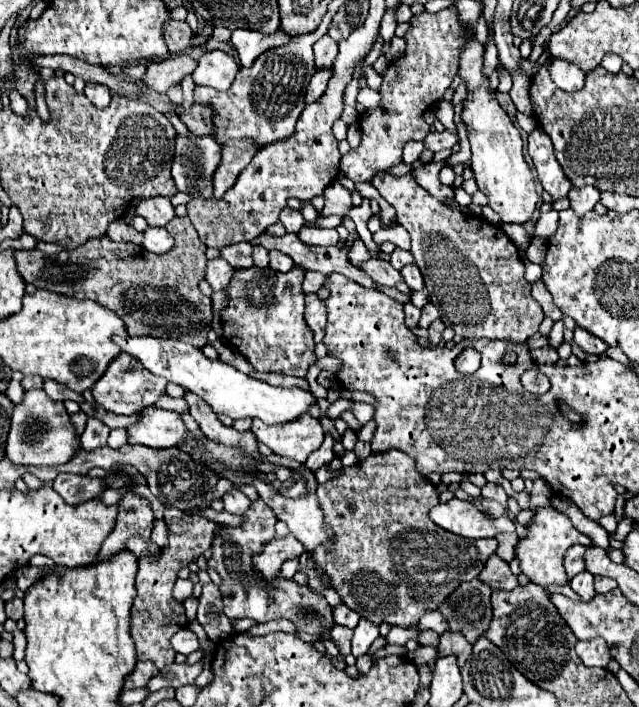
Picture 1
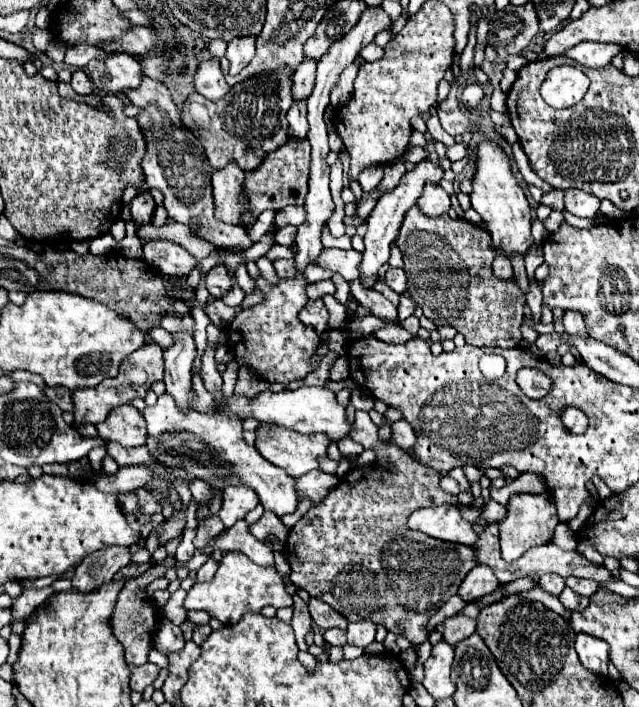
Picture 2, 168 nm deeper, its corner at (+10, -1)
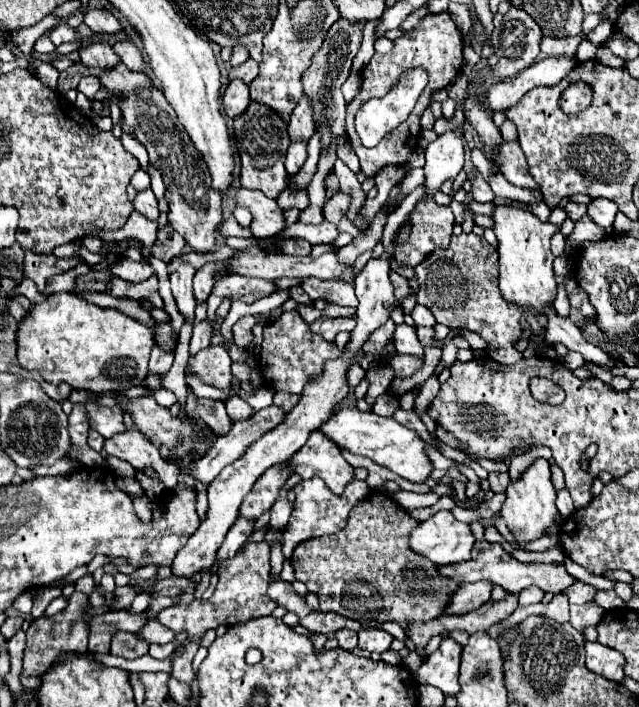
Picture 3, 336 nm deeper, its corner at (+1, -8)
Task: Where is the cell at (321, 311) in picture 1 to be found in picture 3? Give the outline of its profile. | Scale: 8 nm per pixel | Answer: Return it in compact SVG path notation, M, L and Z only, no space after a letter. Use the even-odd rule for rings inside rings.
M342 317L342 319L318 319L310 325L312 333L324 337L326 341L334 341L334 337L340 331L352 331L356 321L352 317Z

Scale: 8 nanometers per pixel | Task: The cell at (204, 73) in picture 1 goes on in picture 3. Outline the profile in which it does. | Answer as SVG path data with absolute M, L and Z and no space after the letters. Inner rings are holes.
M230 81L222 99L224 99L224 113L230 119L240 117L242 113L246 113L248 105L250 105L248 85L242 83L242 81Z

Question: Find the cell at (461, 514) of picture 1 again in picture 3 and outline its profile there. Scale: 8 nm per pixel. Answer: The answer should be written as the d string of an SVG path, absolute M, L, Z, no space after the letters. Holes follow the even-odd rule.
M450 511L434 513L410 535L410 549L436 565L468 561L472 547L470 525L456 521Z

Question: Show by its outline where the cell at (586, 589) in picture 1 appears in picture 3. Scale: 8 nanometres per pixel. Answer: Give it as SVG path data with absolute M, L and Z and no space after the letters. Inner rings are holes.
M594 601L590 605L570 605L570 625L580 633L584 633L586 627L598 625L602 617L604 617L604 609Z

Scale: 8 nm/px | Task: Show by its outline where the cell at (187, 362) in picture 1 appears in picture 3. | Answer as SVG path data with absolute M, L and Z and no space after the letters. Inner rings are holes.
M342 407L332 413L332 417L320 427L320 431L330 437L340 449L356 455L366 455L374 463L398 473L412 483L424 483L434 471L434 465L426 453L426 443L416 435L416 431L400 425L392 417L362 413L356 407Z

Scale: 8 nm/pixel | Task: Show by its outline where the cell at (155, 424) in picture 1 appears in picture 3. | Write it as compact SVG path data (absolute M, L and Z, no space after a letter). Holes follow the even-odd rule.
M86 403L86 413L88 413L90 429L98 431L106 439L116 433L122 433L126 429L124 421L122 421L122 411L118 407L104 407L100 403Z

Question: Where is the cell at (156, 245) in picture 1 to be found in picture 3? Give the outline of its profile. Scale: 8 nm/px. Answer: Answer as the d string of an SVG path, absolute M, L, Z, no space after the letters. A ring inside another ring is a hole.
M206 263L200 267L194 275L194 299L196 303L204 303L206 297L210 297L210 289L214 287L214 275L220 271L224 265L222 263Z

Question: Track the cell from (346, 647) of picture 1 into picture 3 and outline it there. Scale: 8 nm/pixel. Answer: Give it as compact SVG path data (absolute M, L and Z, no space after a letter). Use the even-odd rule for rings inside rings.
M340 631L340 633L336 633L336 639L338 639L338 643L340 643L340 647L342 649L346 649L346 651L352 651L356 645L358 645L358 635L356 635L356 631Z

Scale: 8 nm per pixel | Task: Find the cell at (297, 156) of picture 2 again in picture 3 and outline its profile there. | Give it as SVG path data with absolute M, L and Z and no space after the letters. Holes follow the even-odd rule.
M286 189L286 191L278 197L278 205L280 205L282 209L288 209L288 207L306 209L306 207L308 207L308 193L306 193L306 191Z

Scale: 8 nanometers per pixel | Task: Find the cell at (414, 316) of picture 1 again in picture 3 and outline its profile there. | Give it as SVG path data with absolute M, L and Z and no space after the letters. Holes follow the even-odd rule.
M416 305L416 307L414 307L412 319L416 321L416 325L426 325L426 327L434 327L434 325L436 325L434 315L432 315L424 305Z

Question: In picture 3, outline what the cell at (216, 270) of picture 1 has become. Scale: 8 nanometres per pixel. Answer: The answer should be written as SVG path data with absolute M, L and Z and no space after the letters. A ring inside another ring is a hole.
M226 275L220 281L216 281L214 291L208 299L208 321L214 321L216 309L224 299L230 301L244 301L244 303L254 303L262 297L268 297L270 293L276 291L276 281L266 281L266 279L254 279L254 277L238 277L238 275Z

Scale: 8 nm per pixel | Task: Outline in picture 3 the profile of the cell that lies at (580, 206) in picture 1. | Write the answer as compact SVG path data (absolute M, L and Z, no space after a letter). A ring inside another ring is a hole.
M594 199L588 205L588 215L594 219L594 223L598 223L600 227L610 229L614 223L614 217L618 213L618 205L614 205L614 201L606 201L606 199Z

